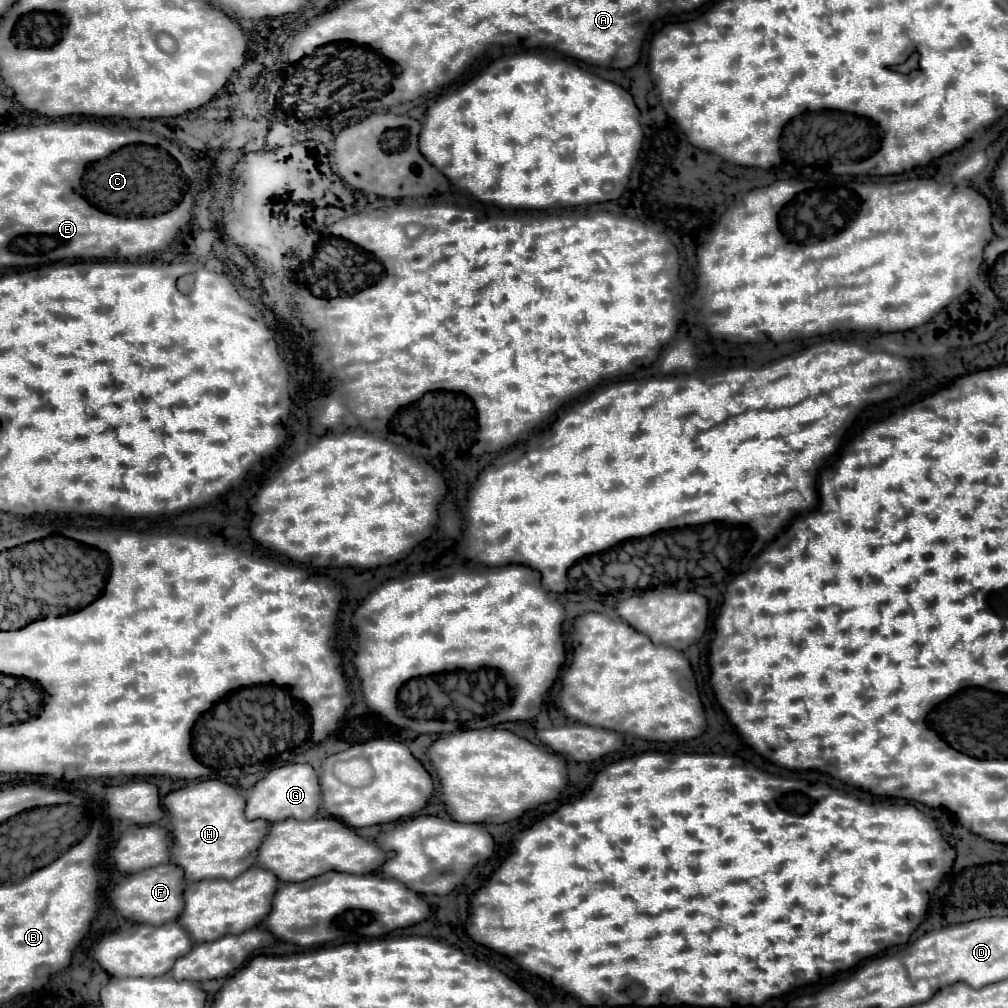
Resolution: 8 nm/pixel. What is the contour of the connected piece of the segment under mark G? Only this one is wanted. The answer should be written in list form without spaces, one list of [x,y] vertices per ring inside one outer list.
[[[294,763],[272,769],[246,795],[246,817],[266,819],[270,823],[284,819],[312,819],[320,809],[320,781],[318,773],[308,763]]]

